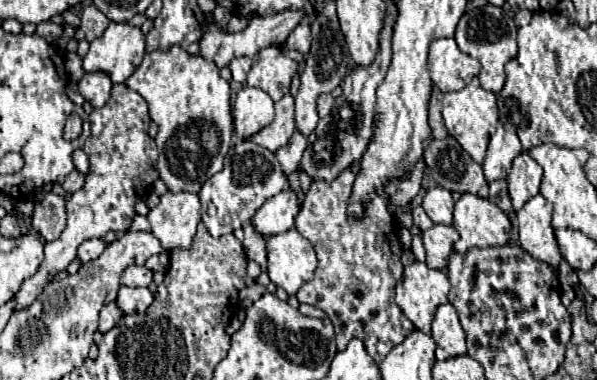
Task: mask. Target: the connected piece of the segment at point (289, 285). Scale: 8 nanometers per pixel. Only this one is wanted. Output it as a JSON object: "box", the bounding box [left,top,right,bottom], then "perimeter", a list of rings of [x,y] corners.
{"box":[267,229,317,295],"perimeter":[[[297,229],[267,237],[267,273],[289,295],[295,295],[313,277],[315,267],[317,257],[313,245]]]}

